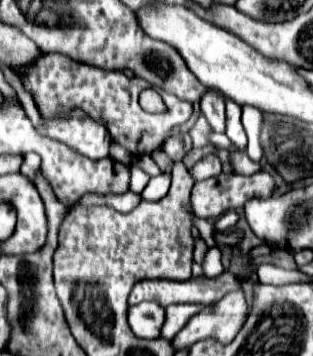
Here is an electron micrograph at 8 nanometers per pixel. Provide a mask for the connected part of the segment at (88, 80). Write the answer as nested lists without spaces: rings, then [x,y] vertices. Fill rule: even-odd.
[[[48,52],[40,54],[34,62],[20,66],[16,70],[20,76],[22,88],[34,98],[34,104],[42,118],[56,118],[56,114],[68,114],[68,110],[82,110],[88,114],[94,122],[102,124],[108,132],[114,144],[126,148],[132,156],[152,156],[154,152],[162,150],[164,142],[170,138],[170,126],[178,126],[186,122],[194,108],[190,102],[184,102],[166,90],[160,90],[160,86],[154,86],[168,112],[166,114],[148,114],[138,104],[138,94],[142,88],[152,86],[150,82],[144,82],[142,78],[128,78],[124,72],[116,70],[100,70],[96,66],[88,66],[84,62],[76,62],[72,58],[66,58],[64,54]]]

